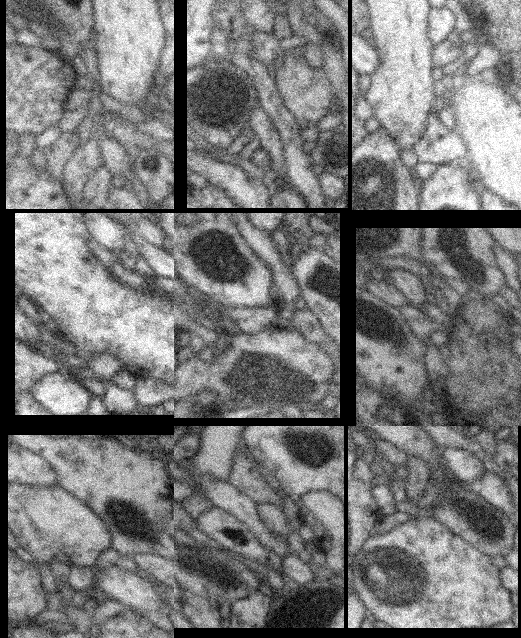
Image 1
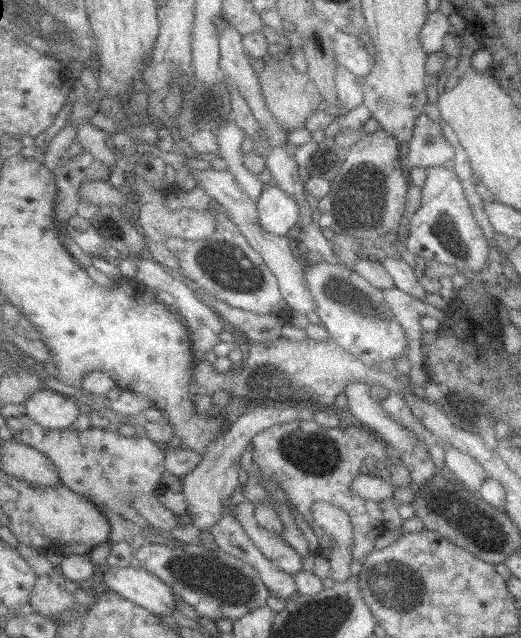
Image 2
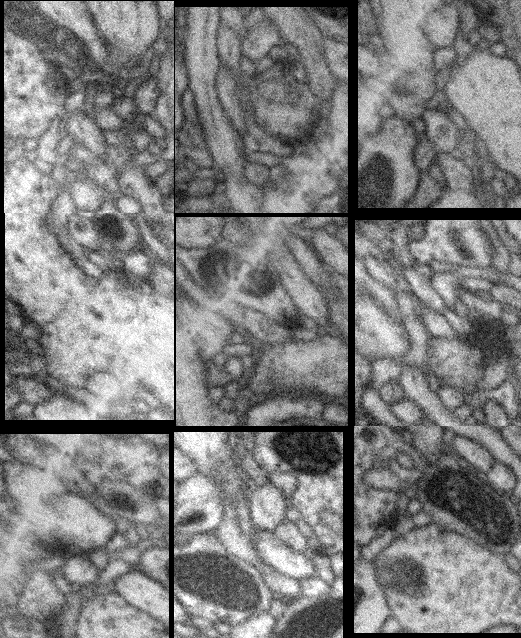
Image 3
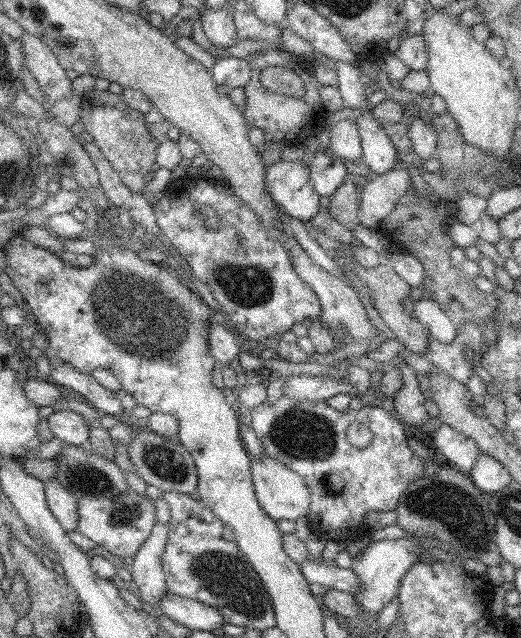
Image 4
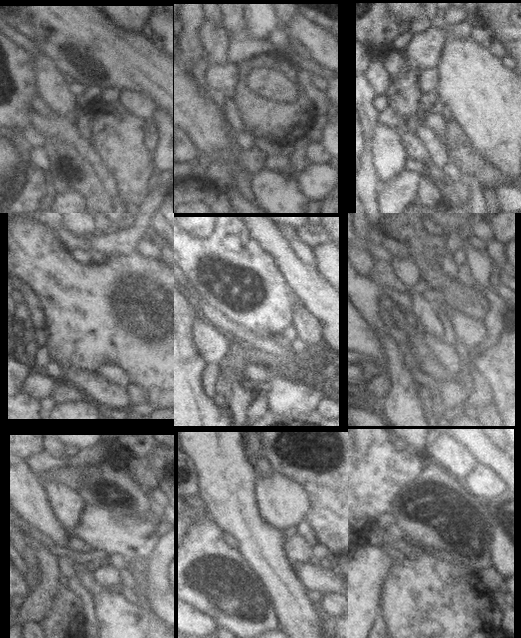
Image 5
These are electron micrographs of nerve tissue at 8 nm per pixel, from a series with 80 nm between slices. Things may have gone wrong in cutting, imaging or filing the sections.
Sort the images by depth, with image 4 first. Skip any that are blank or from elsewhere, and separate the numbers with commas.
4, 5, 3, 2, 1

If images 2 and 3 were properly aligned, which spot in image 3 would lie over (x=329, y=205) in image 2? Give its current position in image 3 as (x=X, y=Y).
(x=333, y=207)

